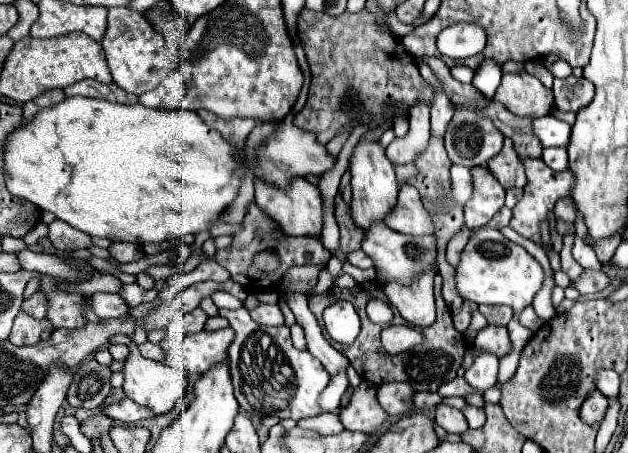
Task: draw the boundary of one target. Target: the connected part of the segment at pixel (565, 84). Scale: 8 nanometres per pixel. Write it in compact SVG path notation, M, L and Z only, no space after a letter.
M554 78L554 100L562 112L578 112L594 98L594 86L586 78Z

